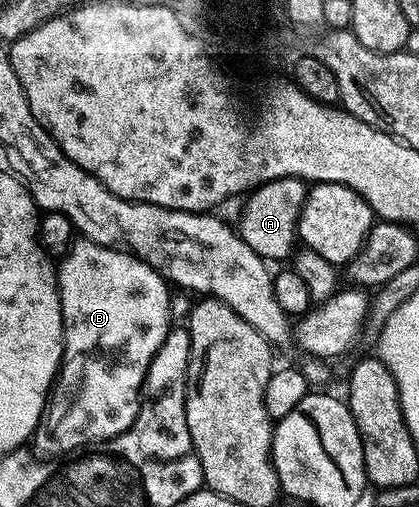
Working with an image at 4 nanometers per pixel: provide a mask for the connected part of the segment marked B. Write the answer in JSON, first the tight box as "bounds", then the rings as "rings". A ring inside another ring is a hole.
{"bounds":[38,238,173,454],"rings":[[[79,238],[72,243],[67,255],[62,257],[57,264],[57,275],[59,278],[59,301],[61,302],[61,314],[63,315],[63,363],[59,369],[58,379],[63,380],[63,388],[67,393],[56,391],[53,396],[54,402],[48,403],[45,409],[45,428],[47,424],[47,436],[40,435],[38,451],[43,454],[71,454],[76,450],[86,449],[108,440],[114,436],[120,436],[129,430],[131,423],[137,418],[141,403],[141,393],[147,383],[147,371],[161,346],[165,342],[167,333],[173,327],[171,321],[171,296],[167,293],[168,281],[164,280],[159,273],[154,272],[145,261],[139,259],[134,252],[128,252],[118,246],[106,244],[95,244],[89,239]]]}

